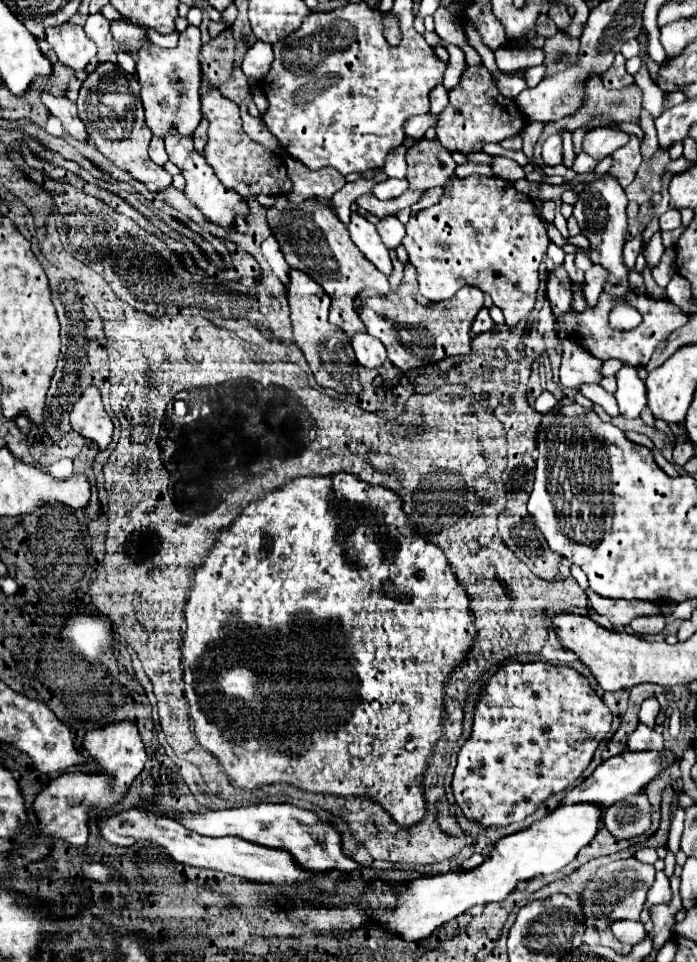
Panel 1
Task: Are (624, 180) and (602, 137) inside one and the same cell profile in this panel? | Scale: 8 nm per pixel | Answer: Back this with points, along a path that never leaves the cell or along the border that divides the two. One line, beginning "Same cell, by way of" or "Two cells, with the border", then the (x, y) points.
Two cells, with the border (612, 155), (619, 148), (621, 148), (621, 146), (628, 144), (628, 141), (630, 140), (630, 135)

